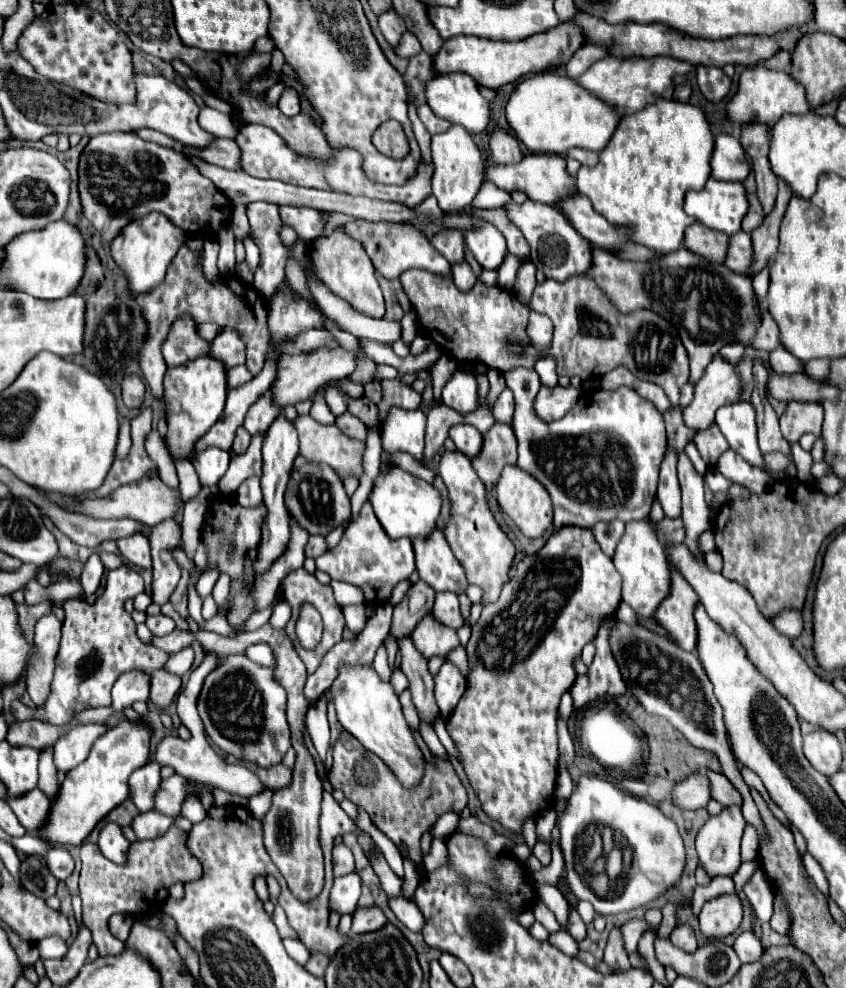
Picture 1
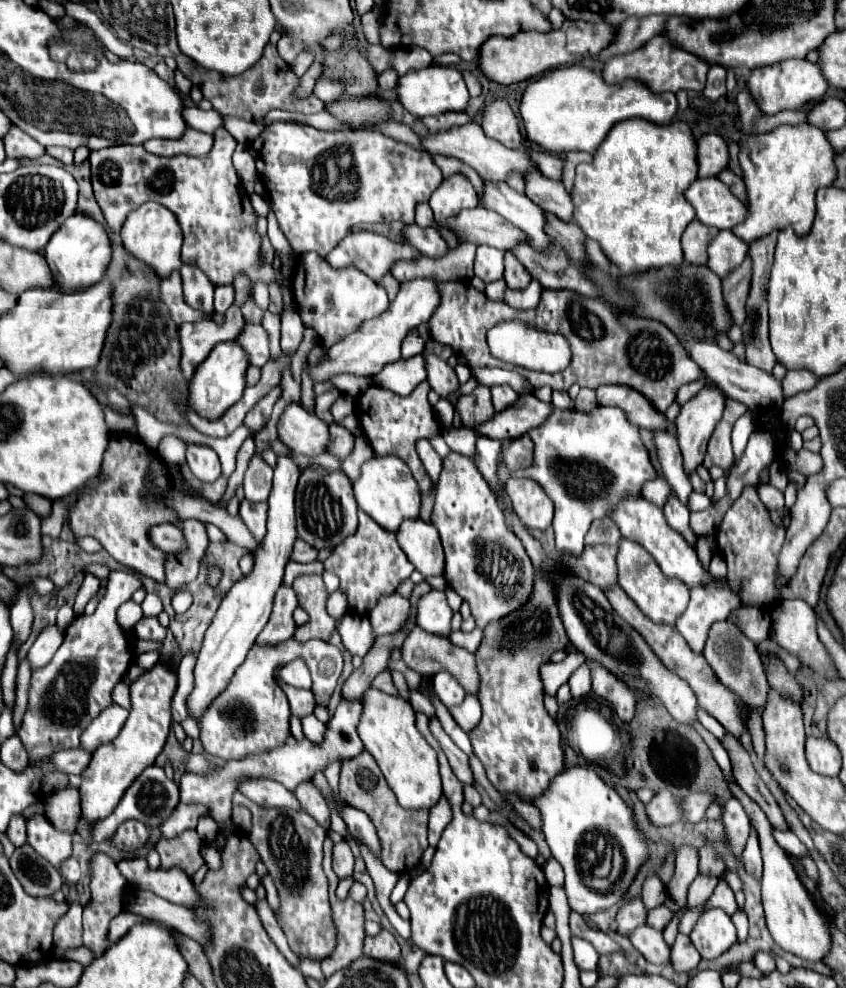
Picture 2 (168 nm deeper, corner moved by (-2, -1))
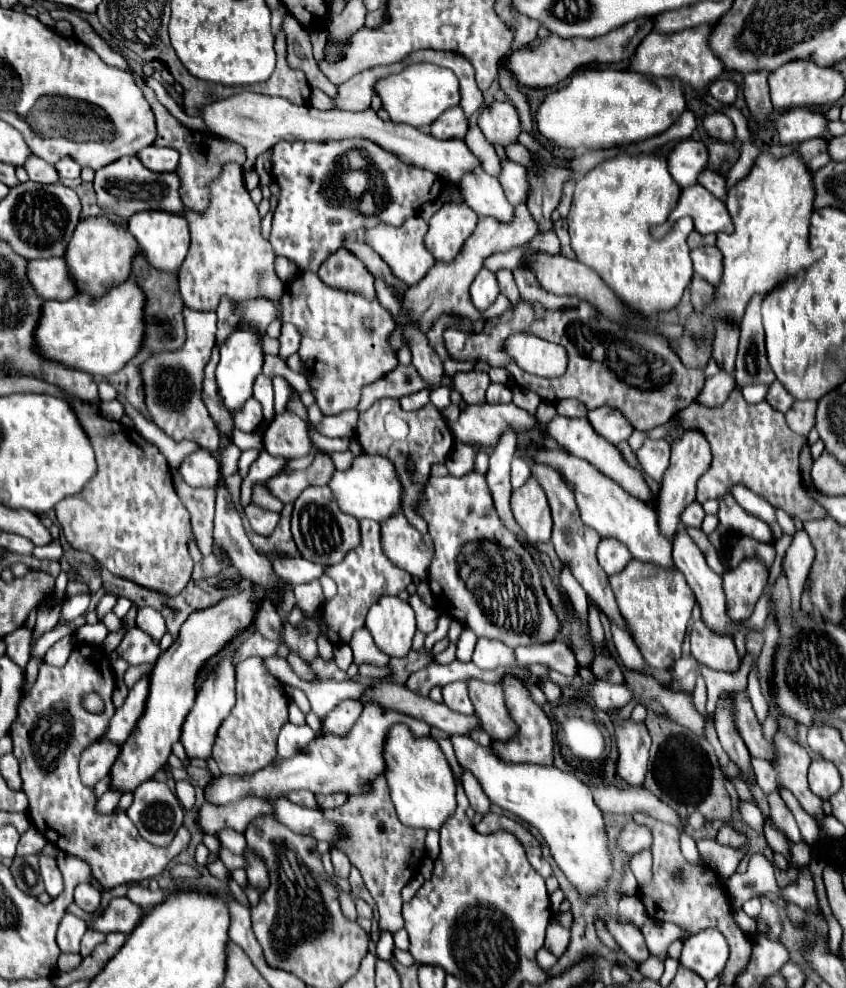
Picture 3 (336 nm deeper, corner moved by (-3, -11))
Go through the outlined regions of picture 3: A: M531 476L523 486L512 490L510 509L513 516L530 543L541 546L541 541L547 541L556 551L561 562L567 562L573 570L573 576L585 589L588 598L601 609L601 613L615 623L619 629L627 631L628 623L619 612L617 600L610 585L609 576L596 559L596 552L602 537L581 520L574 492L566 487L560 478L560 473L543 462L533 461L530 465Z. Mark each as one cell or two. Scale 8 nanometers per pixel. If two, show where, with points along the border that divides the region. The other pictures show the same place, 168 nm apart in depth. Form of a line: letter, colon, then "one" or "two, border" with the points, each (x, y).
A: two, border (530, 477), (534, 478), (546, 497), (552, 523), (550, 543)

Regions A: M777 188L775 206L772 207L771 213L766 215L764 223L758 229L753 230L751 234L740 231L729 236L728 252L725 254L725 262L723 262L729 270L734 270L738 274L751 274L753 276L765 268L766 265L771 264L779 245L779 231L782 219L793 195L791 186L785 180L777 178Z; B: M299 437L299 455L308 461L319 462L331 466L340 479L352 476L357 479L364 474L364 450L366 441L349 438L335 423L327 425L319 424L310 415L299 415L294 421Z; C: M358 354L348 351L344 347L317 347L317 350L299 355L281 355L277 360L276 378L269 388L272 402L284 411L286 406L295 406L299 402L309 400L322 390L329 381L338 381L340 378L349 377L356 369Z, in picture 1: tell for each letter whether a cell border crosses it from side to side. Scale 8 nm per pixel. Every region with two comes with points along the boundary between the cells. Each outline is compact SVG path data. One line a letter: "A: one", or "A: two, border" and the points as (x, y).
A: two, border (751, 234), (754, 256), (750, 273)
B: one
C: one

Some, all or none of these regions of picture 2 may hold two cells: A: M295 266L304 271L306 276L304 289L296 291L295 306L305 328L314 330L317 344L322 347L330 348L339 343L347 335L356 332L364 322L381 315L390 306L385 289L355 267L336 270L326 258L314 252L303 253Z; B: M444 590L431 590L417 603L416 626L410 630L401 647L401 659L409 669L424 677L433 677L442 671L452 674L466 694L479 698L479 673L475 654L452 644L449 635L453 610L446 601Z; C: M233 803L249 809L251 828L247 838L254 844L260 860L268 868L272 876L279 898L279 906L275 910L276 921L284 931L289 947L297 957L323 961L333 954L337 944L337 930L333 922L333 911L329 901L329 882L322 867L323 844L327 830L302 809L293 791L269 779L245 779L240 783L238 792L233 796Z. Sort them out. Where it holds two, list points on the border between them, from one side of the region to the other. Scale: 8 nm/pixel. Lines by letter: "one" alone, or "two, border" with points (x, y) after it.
A: one
B: two, border (416, 626), (419, 625), (430, 633), (448, 636)
C: two, border (238, 792), (242, 792), (261, 806), (302, 810)

